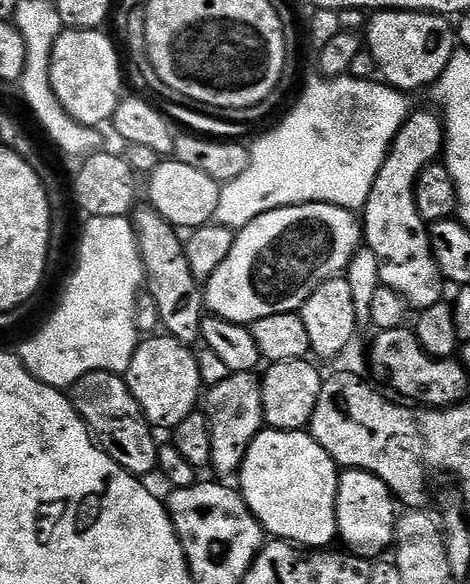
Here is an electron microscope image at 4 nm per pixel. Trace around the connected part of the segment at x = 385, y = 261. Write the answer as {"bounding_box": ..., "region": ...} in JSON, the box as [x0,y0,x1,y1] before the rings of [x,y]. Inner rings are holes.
{"bounding_box":[362,109,446,310],"region":[[[424,109],[421,113],[413,112],[398,131],[396,138],[388,149],[388,157],[382,163],[378,175],[374,179],[374,187],[370,191],[368,201],[362,210],[362,241],[374,253],[378,261],[380,284],[398,291],[404,302],[413,310],[434,307],[434,303],[445,300],[446,282],[434,255],[430,251],[429,222],[418,215],[418,203],[414,203],[414,187],[418,175],[426,166],[433,164],[444,152],[444,122],[439,112]]]}

